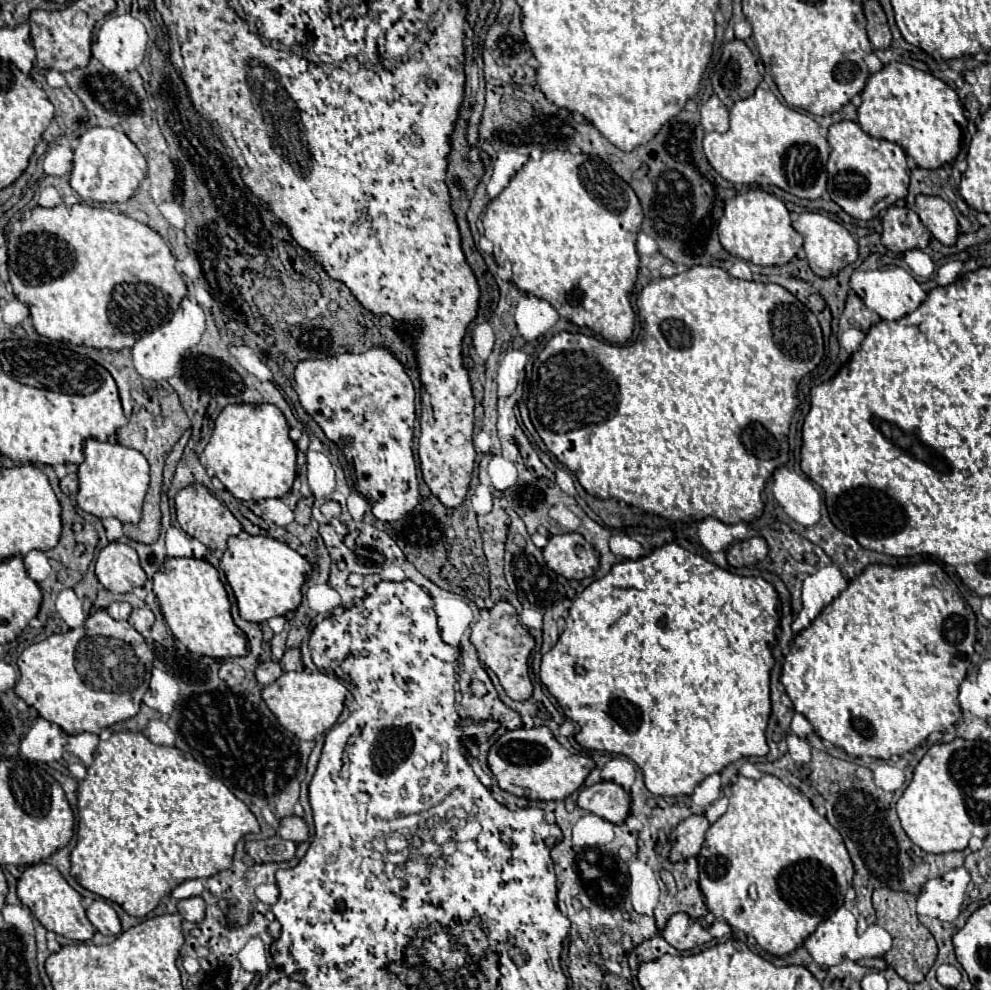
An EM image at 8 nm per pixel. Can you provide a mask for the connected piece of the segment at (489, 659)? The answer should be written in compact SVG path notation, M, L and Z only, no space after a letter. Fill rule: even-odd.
M498 601L494 609L490 609L490 617L472 627L470 641L476 645L480 661L498 675L510 699L526 701L532 697L532 681L528 677L528 657L530 651L534 649L534 639L528 633L528 629L518 623L518 613L510 603Z

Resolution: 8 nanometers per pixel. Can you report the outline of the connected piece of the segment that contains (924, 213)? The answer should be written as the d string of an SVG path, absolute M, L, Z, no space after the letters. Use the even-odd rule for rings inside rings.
M918 195L916 197L916 213L942 245L956 243L958 221L956 221L952 207L944 199L930 197L930 195Z

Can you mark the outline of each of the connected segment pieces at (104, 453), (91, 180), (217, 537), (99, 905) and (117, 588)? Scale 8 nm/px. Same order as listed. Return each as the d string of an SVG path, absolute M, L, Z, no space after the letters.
M98 439L86 441L84 457L84 463L78 467L80 509L100 519L116 517L122 523L138 523L142 517L142 501L150 483L150 467L146 457L132 447L124 447L120 443L102 443Z
M92 127L80 137L80 145L74 149L70 187L88 201L124 203L134 195L146 173L148 165L144 155L122 131L116 131L112 127Z
M188 485L176 493L176 521L178 525L198 541L202 541L208 549L214 553L226 551L226 539L232 535L238 535L242 531L240 521L230 513L230 509L214 497L212 491L208 491L204 485Z
M92 901L90 907L86 909L90 923L96 927L96 931L100 931L102 935L118 935L120 929L120 919L116 915L116 911L106 903L106 901Z
M110 543L100 551L96 577L112 593L128 593L134 587L142 587L146 581L138 553L126 543Z

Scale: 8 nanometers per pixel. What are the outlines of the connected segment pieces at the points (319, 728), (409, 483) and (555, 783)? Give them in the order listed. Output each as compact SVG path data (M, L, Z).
M290 671L290 673L284 673L272 685L266 685L262 689L262 699L284 729L288 729L302 741L312 741L338 721L344 709L346 687L336 677L324 675L320 671L316 673Z
M388 349L304 359L296 365L294 381L304 411L354 465L356 489L372 505L374 517L398 521L410 513L420 501L412 451L416 391L398 359Z
M520 727L516 731L506 731L490 749L488 765L498 779L500 789L526 797L530 801L554 801L566 799L586 781L594 767L594 761L584 755L572 755L564 749L548 727Z

